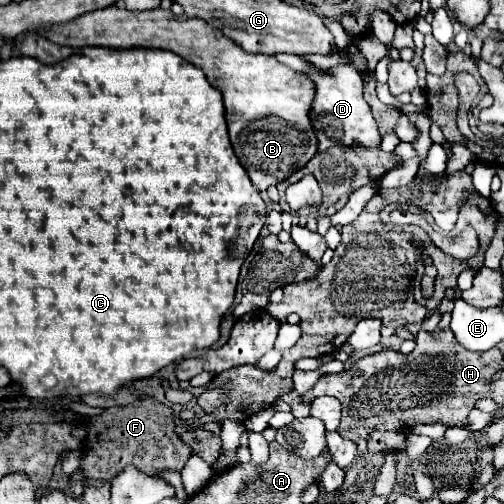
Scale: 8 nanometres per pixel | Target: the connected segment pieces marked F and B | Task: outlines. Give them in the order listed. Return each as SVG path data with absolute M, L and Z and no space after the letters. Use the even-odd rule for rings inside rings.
M141 396L141 402L129 406L107 408L101 416L85 418L89 424L89 434L85 440L85 460L81 468L87 480L111 482L125 466L135 466L147 476L155 476L163 470L183 470L191 456L191 448L181 442L175 432L173 412L169 406L157 402L155 398Z
M109 6L83 14L67 24L43 28L39 34L55 44L71 48L103 46L171 50L201 68L207 80L223 92L233 150L259 192L265 192L269 186L277 186L317 154L317 136L309 120L311 104L315 100L315 82L311 76L297 74L289 66L277 62L275 56L245 52L205 20L177 16L163 8L131 12ZM255 120L257 126L251 126Z

